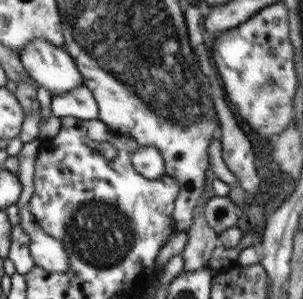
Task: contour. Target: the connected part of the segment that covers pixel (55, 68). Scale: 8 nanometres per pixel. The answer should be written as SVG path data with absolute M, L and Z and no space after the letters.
M33 38L19 57L29 76L52 96L62 96L83 86L83 76L64 47L54 46L43 38Z

